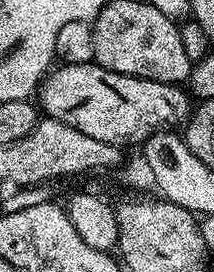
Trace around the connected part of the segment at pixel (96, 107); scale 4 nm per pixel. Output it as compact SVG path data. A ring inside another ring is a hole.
M94 62L60 63L55 67L42 77L38 85L38 107L50 119L65 122L65 126L73 126L73 130L81 130L81 134L89 134L89 138L97 138L101 142L122 145L123 140L138 134L143 123L159 126L162 120L171 120L188 111L188 97L179 86L117 74Z

